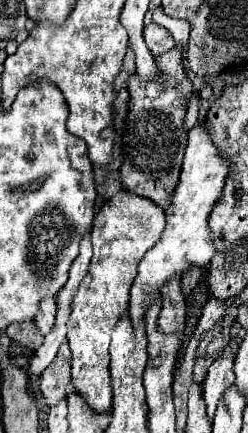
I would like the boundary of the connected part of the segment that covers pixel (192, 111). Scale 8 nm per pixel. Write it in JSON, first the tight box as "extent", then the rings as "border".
{"extent":[184,92,200,131],"border":[[[194,92],[194,96],[188,102],[188,112],[186,112],[184,119],[188,131],[196,124],[196,120],[198,120],[198,102],[200,102],[200,96],[198,96],[198,92]]]}

